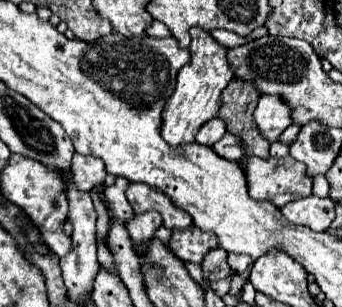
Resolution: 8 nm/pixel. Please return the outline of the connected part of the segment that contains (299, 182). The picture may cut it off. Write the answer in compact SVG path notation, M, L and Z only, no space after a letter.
M245 156L245 158L241 158L241 166L243 166L243 172L247 176L249 194L253 198L267 198L277 208L283 208L293 198L303 198L303 196L311 194L311 176L307 174L307 166L297 162L291 156L285 156L285 158L269 156L267 160L257 158L257 156L249 156L249 158Z

